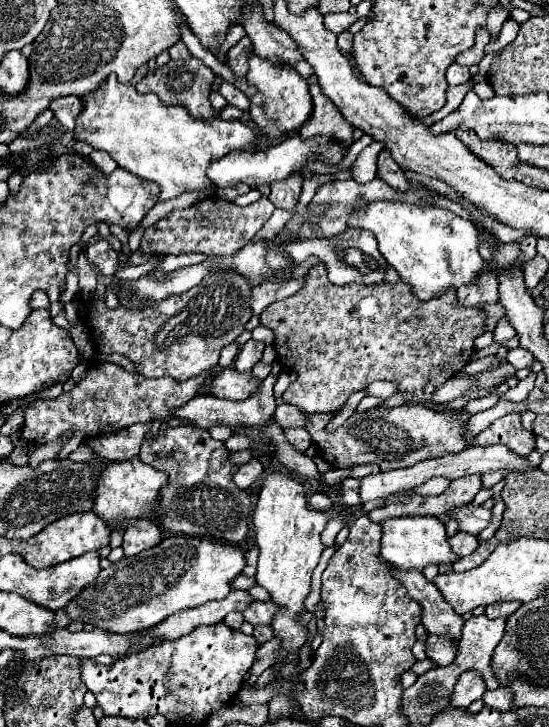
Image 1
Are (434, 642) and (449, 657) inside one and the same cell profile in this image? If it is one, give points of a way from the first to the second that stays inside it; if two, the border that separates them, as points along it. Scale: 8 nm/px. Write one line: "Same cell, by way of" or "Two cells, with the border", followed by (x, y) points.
Same cell, by way of (443, 649)

